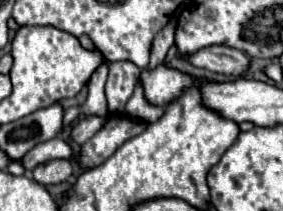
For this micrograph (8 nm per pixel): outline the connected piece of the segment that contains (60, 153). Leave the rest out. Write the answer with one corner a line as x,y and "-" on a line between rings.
53,138
53,140
49,140
49,142
41,142
41,144
37,144
33,150
29,150
19,162
23,164
23,168
27,170
27,172
31,172
35,166
39,166
39,164
43,164
43,162
47,162
47,160
55,160
55,158
71,158
73,156
73,150
71,150
71,146
65,142
65,140
61,140
61,138

